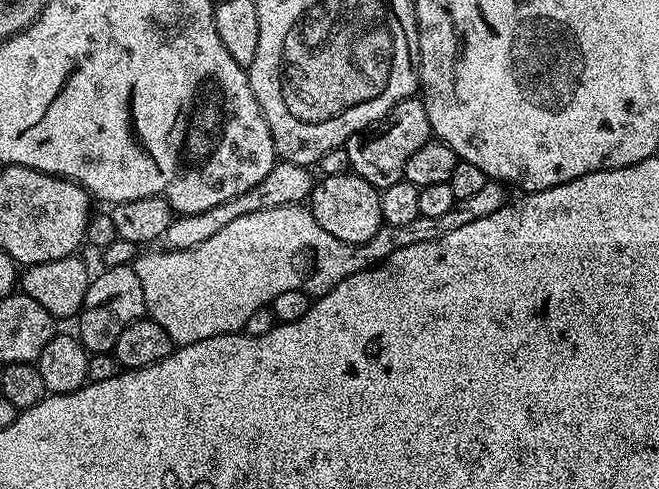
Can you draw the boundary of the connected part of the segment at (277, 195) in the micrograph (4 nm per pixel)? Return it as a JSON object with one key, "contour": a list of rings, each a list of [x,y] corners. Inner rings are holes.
{"contour":[[[279,161],[271,168],[270,174],[266,178],[251,187],[245,194],[240,194],[238,198],[228,199],[226,202],[214,206],[213,209],[203,211],[202,214],[175,217],[172,224],[167,227],[167,234],[164,237],[164,242],[167,243],[165,245],[173,251],[190,249],[200,245],[208,238],[214,237],[223,227],[228,226],[237,218],[245,217],[246,214],[307,201],[316,185],[315,178],[313,179],[309,172],[311,171],[305,165]]]}

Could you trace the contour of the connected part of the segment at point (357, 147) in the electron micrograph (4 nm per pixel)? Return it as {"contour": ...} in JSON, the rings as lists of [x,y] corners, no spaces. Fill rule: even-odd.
{"contour":[[[423,99],[403,100],[394,105],[381,120],[350,137],[346,145],[350,154],[350,169],[355,175],[366,178],[370,186],[381,190],[389,188],[394,186],[394,182],[404,179],[406,162],[410,162],[410,157],[420,147],[426,146],[430,139],[433,139],[430,114],[426,114]]]}

